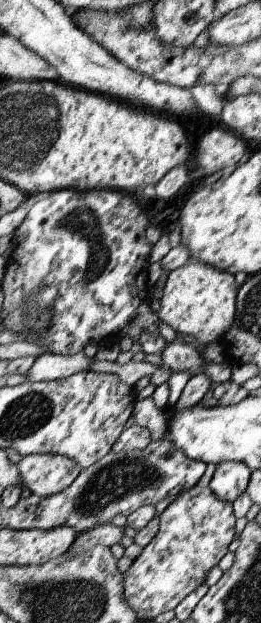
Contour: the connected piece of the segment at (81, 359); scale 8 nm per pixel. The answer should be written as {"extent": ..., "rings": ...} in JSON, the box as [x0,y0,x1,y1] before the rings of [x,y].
{"extent":[25,352,91,382],"rings":[[[84,352],[73,355],[45,354],[35,358],[25,373],[27,382],[50,382],[71,377],[79,371],[89,370],[91,358]]]}

